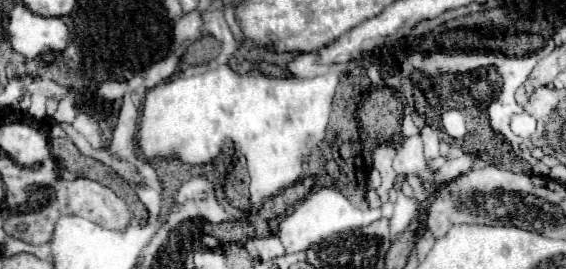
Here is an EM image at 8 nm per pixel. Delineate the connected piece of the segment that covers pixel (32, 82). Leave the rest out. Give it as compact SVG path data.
M27 76L27 94L31 96L29 114L37 120L43 120L47 116L47 100L61 100L67 94L67 88L51 78Z

